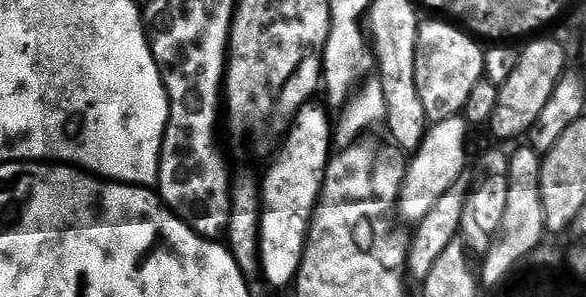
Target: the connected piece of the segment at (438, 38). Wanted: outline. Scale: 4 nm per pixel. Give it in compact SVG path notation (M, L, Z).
M444 19L432 20L436 21L425 20L416 34L416 86L429 122L435 123L463 114L474 83L485 80L485 50L463 28Z

